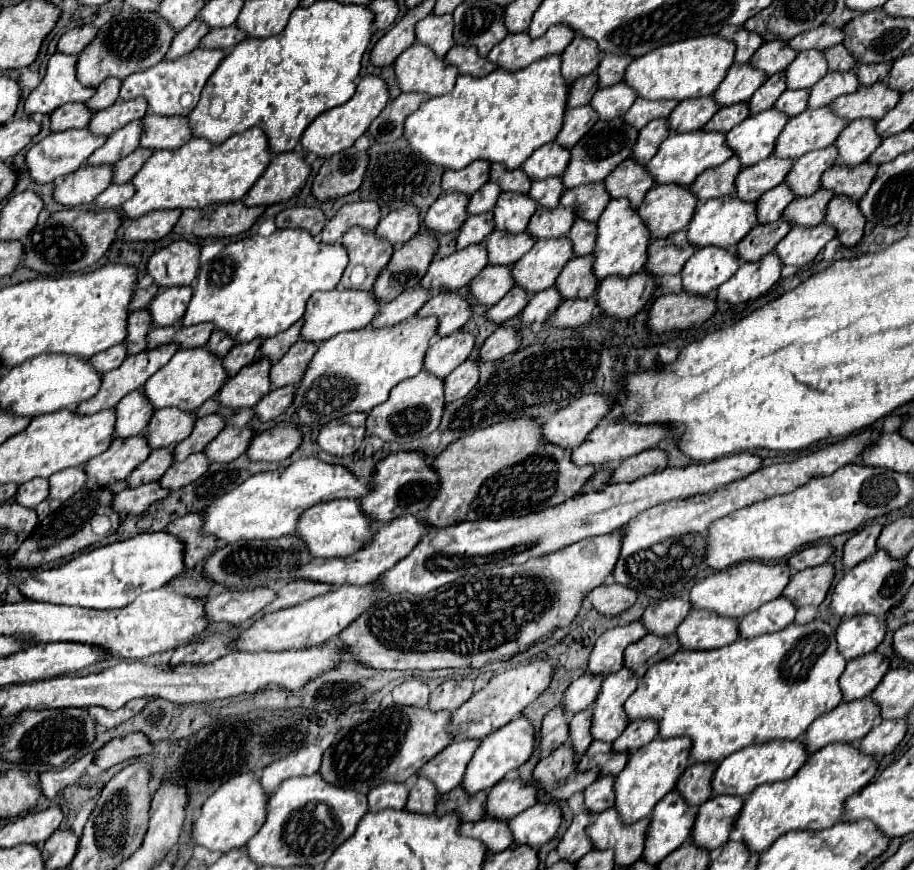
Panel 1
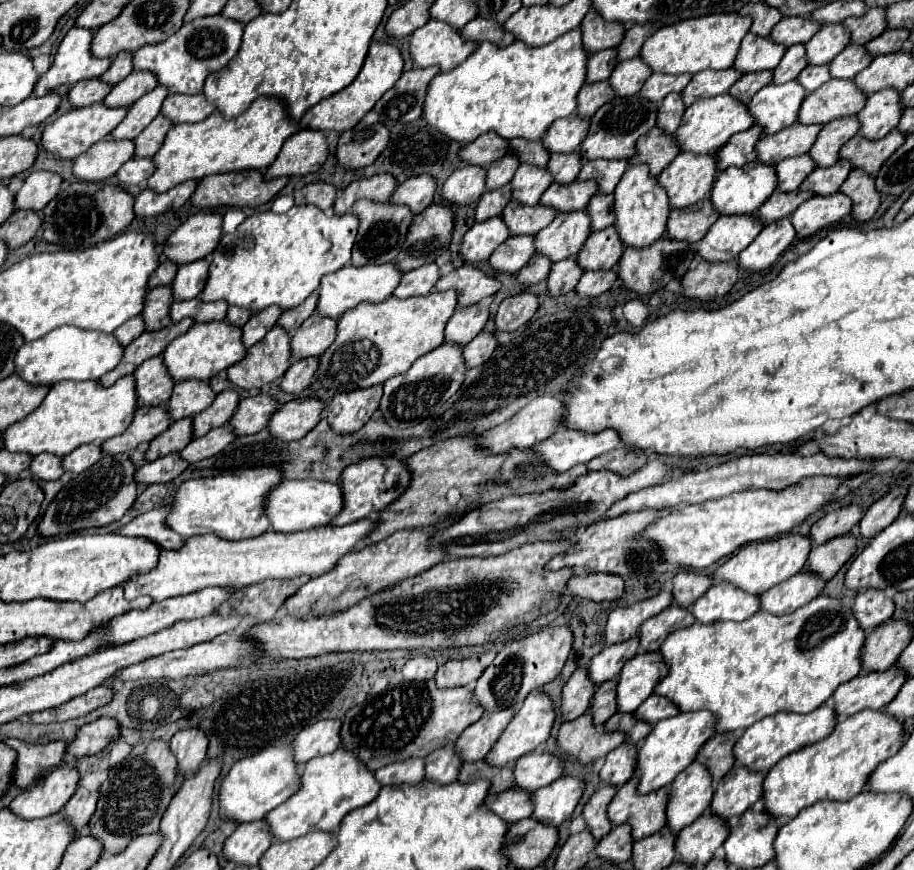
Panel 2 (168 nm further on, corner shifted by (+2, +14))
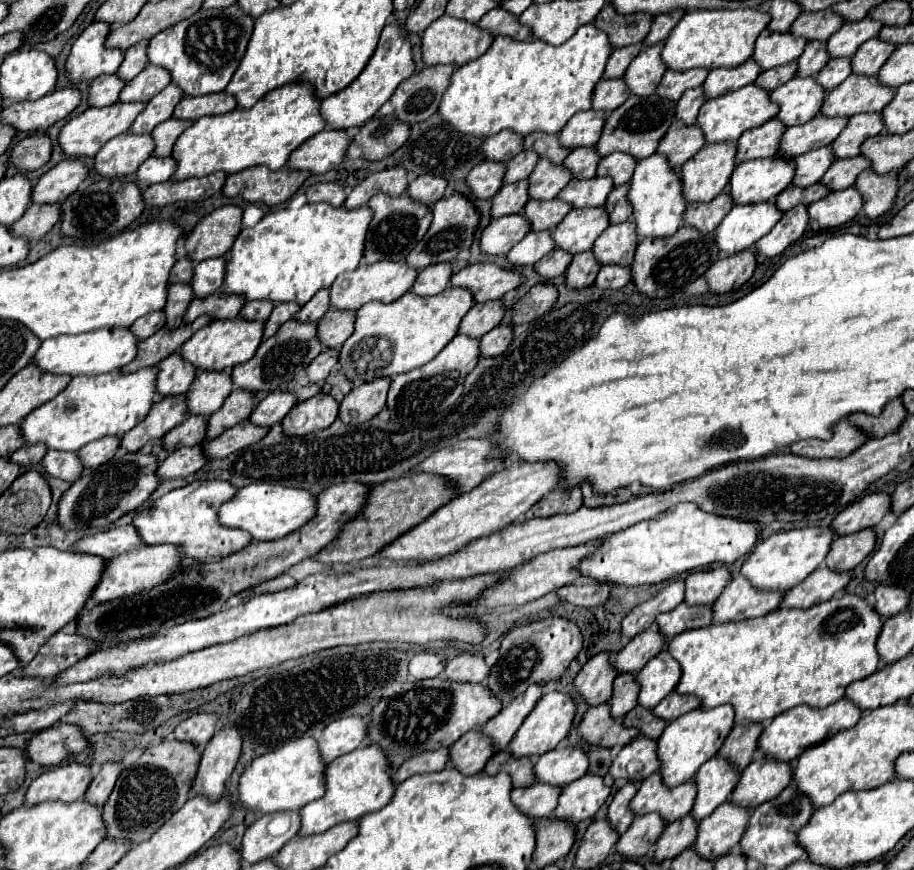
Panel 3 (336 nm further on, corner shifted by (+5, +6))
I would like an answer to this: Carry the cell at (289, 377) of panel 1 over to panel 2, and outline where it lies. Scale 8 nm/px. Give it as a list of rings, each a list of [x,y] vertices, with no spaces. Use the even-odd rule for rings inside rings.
[[[311,314],[291,336],[291,362],[319,356],[335,338],[335,320]]]

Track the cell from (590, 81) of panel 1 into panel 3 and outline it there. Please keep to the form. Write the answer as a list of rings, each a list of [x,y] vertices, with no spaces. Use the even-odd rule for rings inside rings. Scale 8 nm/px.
[[[634,44],[634,46],[624,46],[624,48],[616,48],[606,64],[604,70],[604,78],[622,78],[628,64],[640,54],[642,44]]]

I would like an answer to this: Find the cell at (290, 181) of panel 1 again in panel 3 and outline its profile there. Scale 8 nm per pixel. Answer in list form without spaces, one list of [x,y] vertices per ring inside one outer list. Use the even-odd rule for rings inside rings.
[[[322,130],[308,142],[298,146],[286,162],[290,170],[310,170],[314,174],[324,174],[338,166],[346,156],[350,138],[346,130]]]

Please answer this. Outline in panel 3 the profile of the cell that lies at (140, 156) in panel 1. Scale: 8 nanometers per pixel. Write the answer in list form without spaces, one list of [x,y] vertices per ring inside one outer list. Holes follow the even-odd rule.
[[[170,118],[162,122],[160,126],[156,126],[156,130],[152,132],[154,142],[156,142],[154,156],[170,156],[176,144],[176,138],[190,126],[192,126],[190,120],[178,120],[178,118]]]

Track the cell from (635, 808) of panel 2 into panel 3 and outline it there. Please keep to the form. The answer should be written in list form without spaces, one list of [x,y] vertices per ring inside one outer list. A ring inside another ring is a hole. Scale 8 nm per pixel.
[[[660,772],[648,776],[638,794],[632,800],[632,810],[636,816],[644,816],[648,812],[660,812],[666,822],[674,822],[688,814],[696,800],[696,782],[688,780],[676,788],[668,788],[662,782]]]

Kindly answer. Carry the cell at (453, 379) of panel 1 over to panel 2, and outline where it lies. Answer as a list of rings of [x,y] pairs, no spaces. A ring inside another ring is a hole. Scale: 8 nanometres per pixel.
[[[481,332],[467,346],[463,346],[465,366],[467,368],[481,366],[483,362],[487,362],[491,358],[493,350],[495,350],[495,336],[489,334],[489,332]]]

